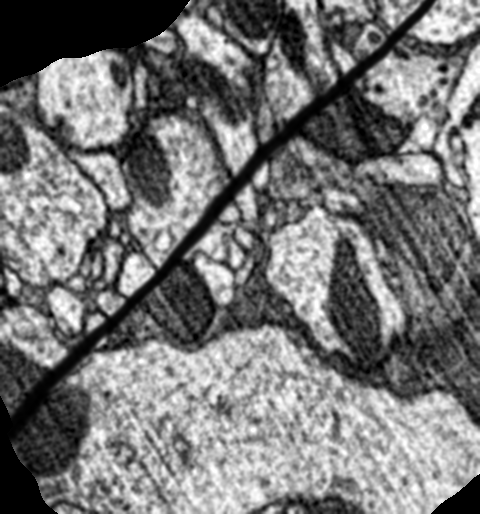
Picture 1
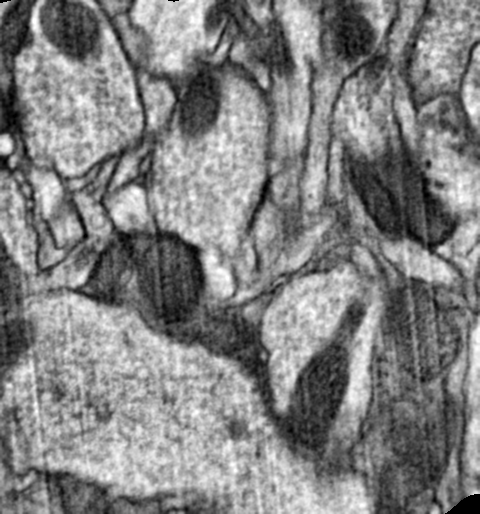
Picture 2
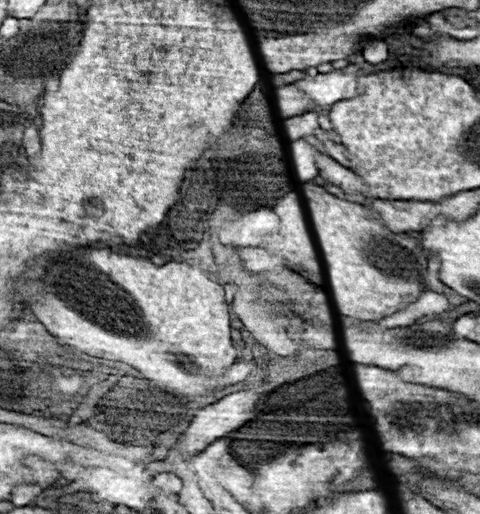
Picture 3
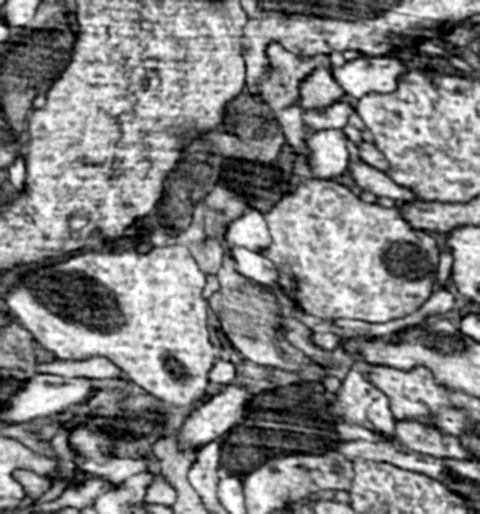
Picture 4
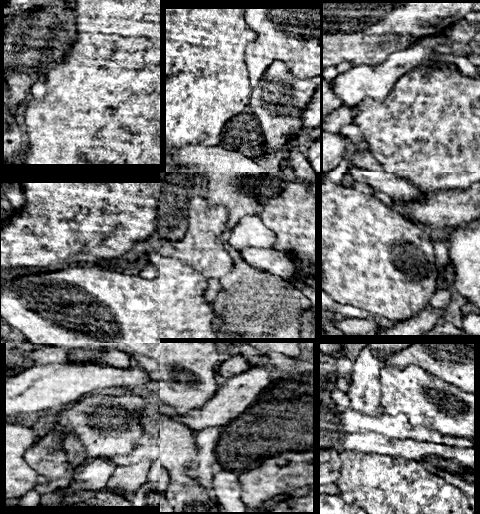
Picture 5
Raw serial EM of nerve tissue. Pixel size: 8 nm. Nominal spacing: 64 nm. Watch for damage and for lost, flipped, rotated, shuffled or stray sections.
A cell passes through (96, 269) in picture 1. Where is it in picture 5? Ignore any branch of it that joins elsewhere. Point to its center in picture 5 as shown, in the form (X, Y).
(362, 160)

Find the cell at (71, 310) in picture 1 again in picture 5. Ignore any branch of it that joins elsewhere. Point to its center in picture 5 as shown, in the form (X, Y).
(354, 86)

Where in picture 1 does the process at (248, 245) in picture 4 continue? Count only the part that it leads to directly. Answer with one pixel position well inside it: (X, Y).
(219, 277)

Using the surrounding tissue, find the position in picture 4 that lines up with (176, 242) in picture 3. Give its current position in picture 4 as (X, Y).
(162, 229)

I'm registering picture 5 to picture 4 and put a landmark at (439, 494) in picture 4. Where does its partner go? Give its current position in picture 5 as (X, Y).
(423, 478)

